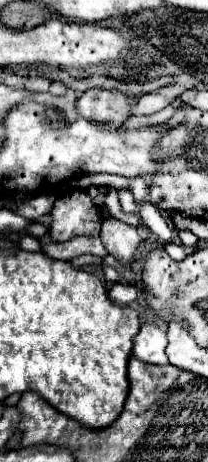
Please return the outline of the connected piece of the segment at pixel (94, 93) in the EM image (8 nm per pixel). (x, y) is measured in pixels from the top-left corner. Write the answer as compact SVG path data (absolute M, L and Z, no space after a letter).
M86 90L78 100L76 100L76 110L82 114L82 118L90 122L102 122L102 124L112 124L112 128L118 128L124 124L130 112L130 104L127 96L122 92L113 90Z

